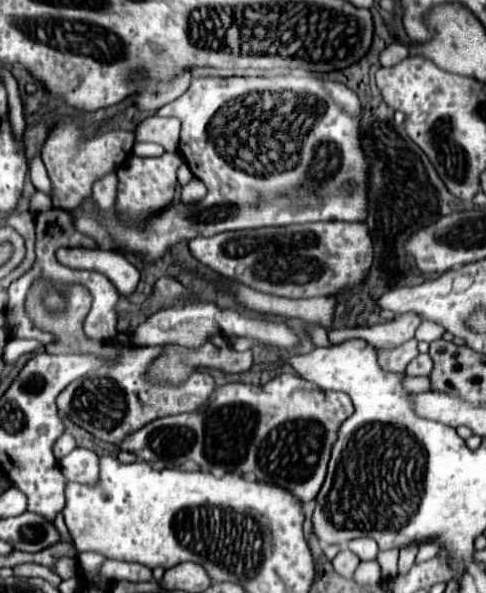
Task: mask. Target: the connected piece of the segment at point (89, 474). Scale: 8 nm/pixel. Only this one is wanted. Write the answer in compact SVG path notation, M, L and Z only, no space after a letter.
M74 449L70 455L60 459L60 471L66 481L94 485L98 481L98 455L90 449Z

